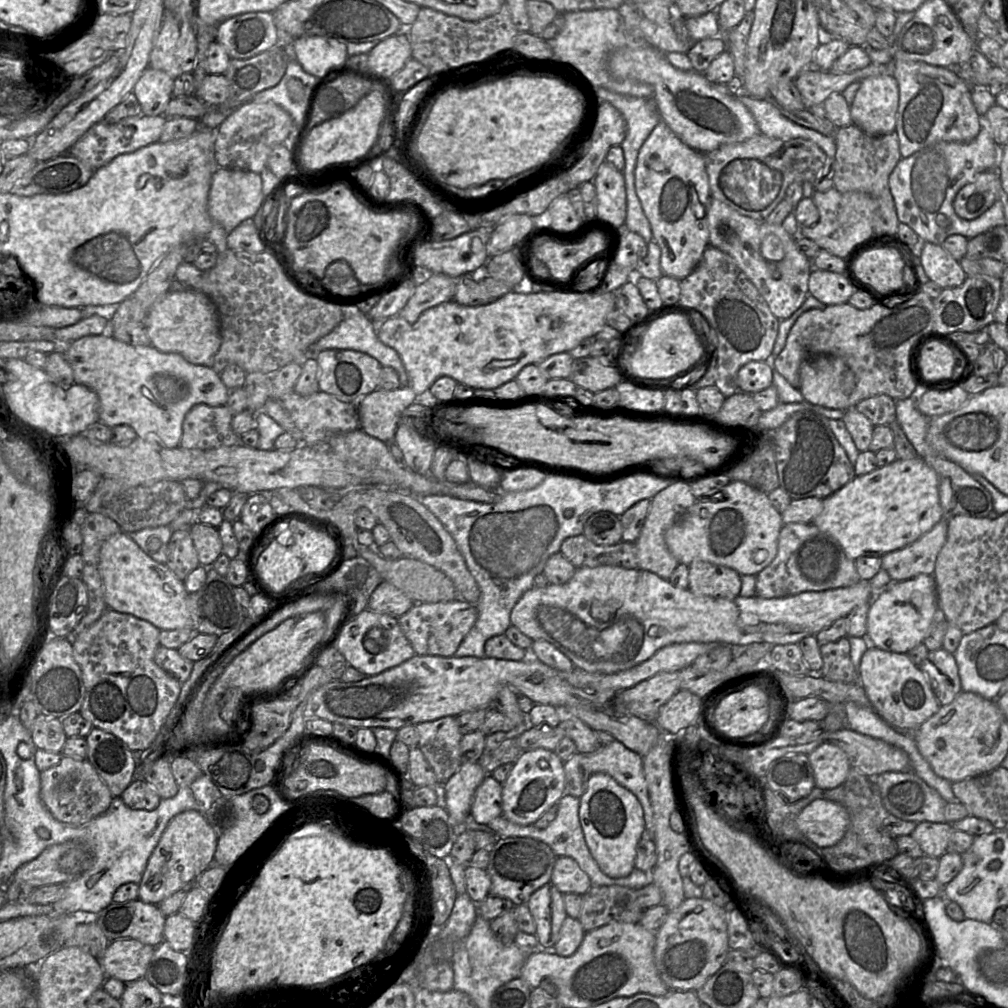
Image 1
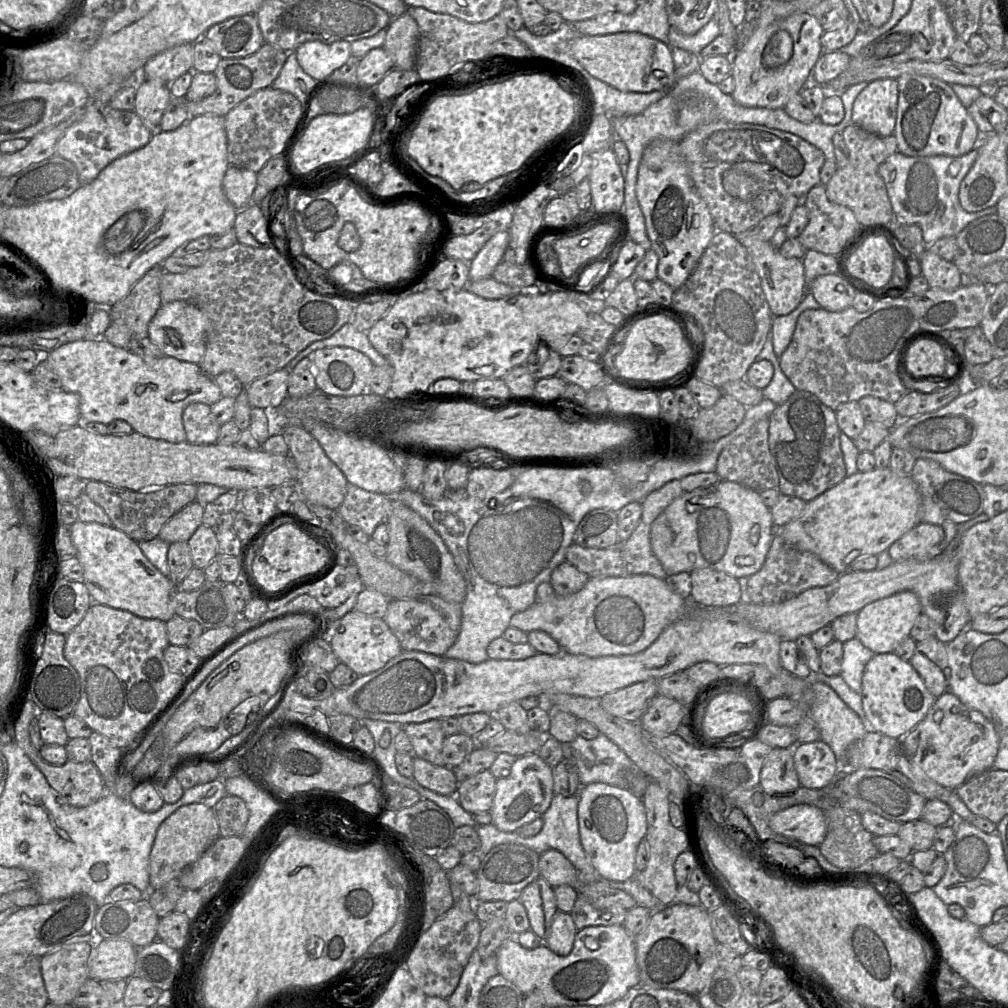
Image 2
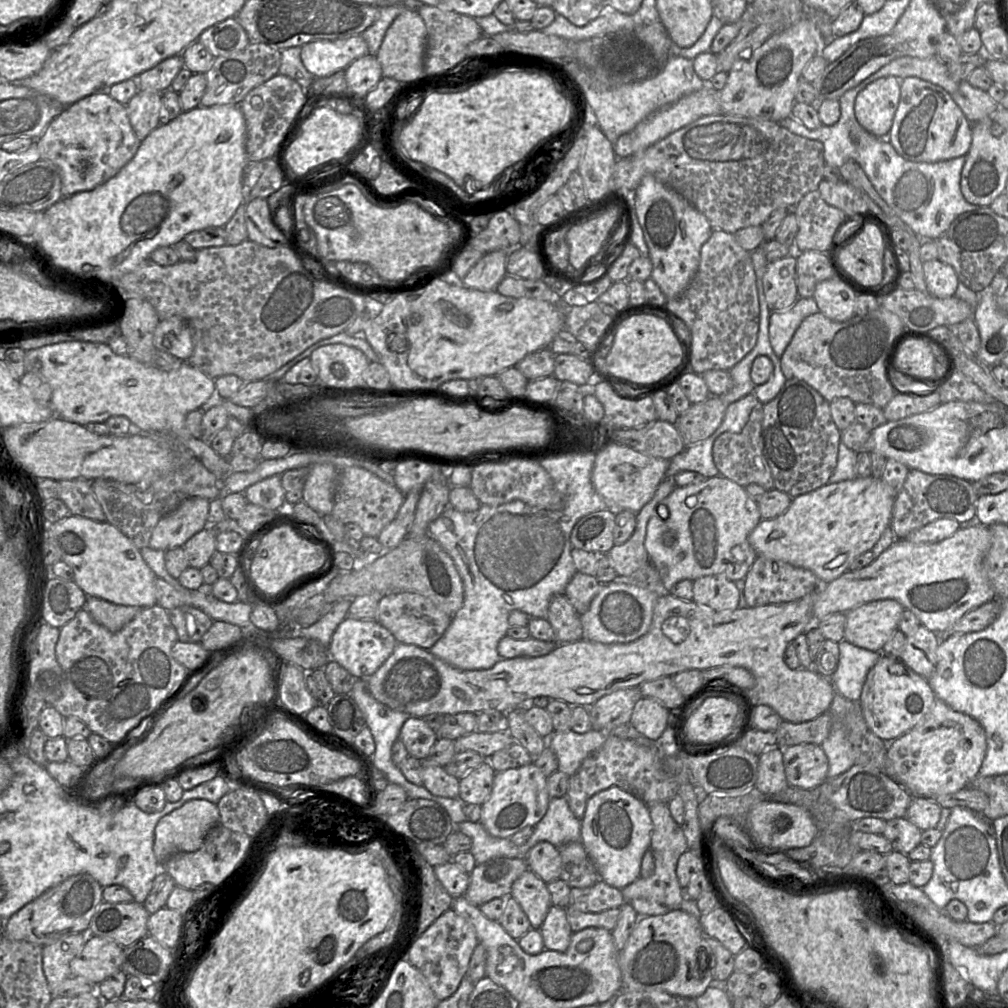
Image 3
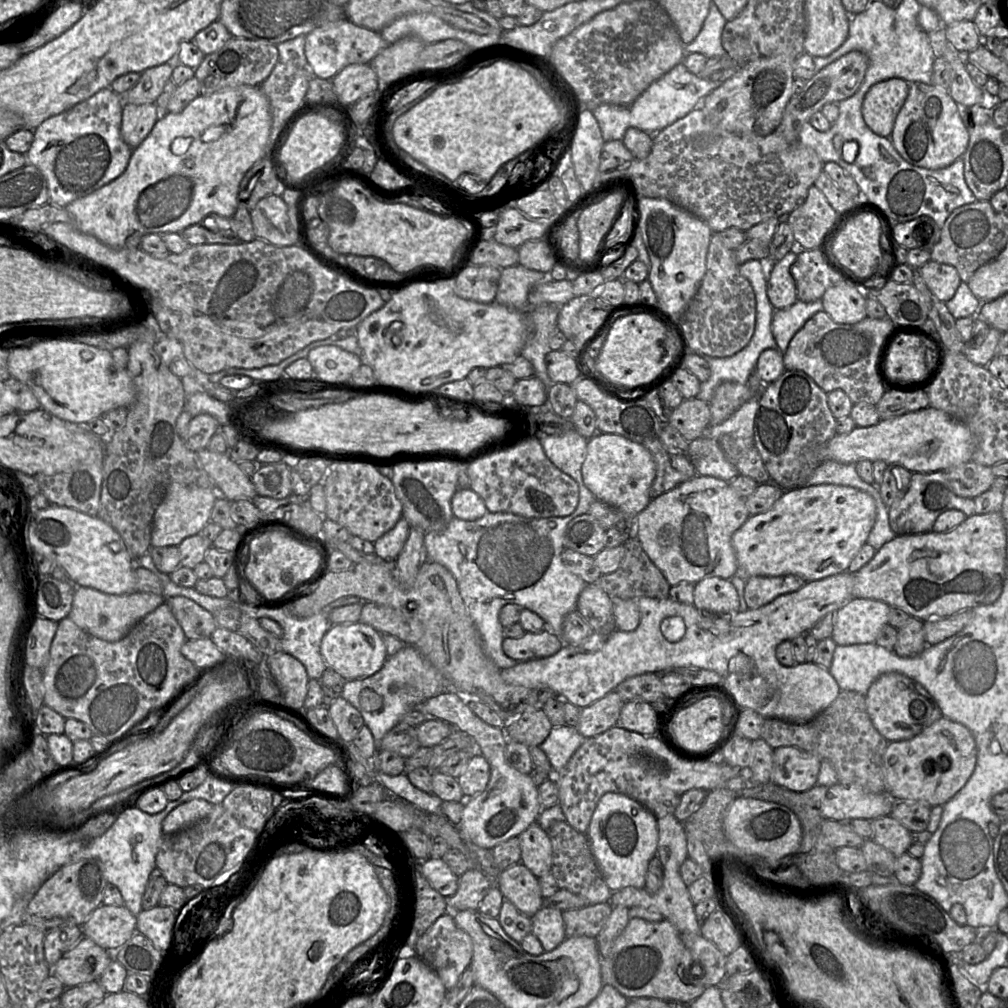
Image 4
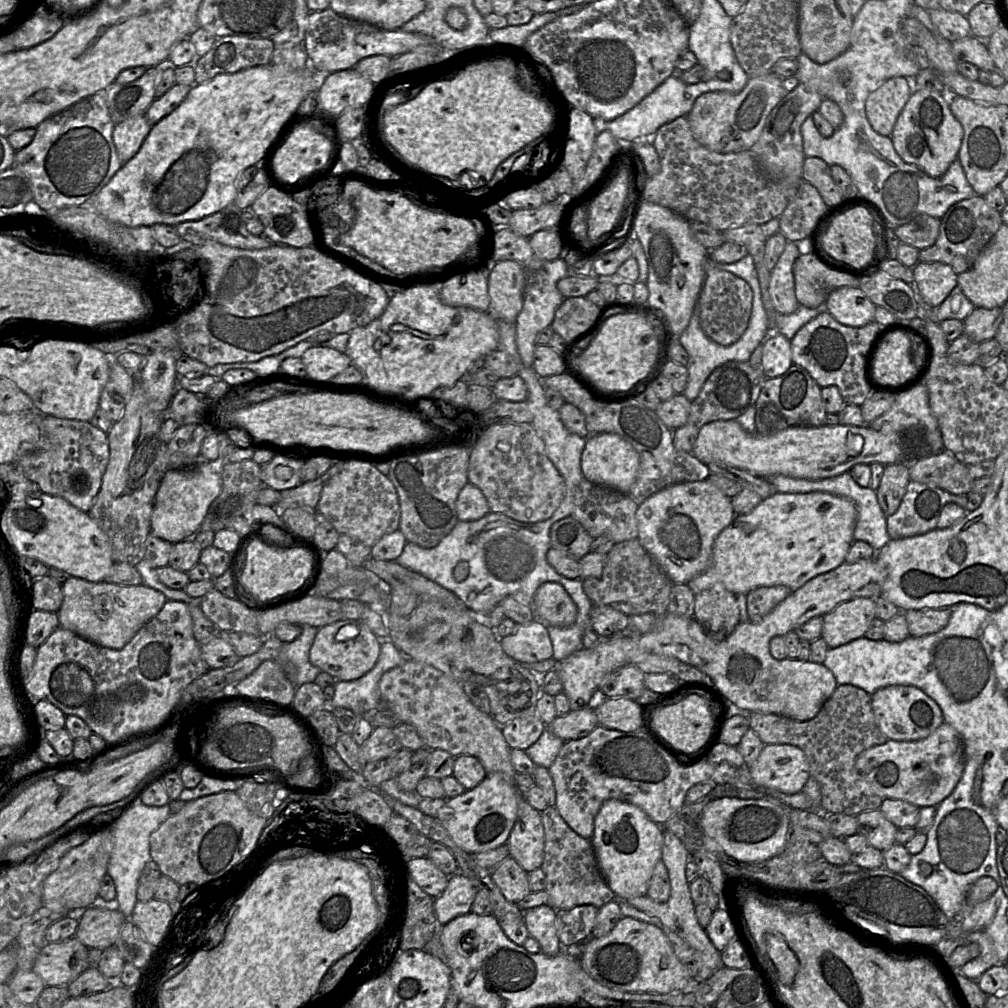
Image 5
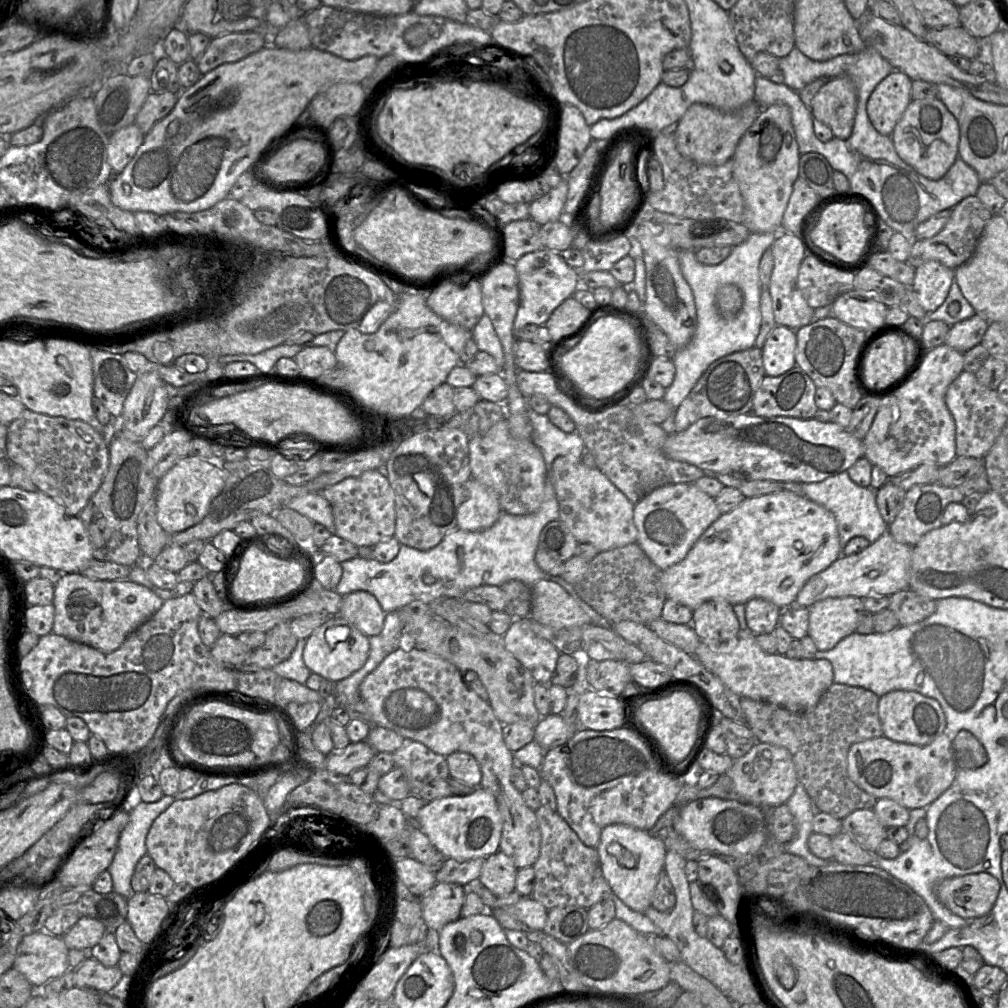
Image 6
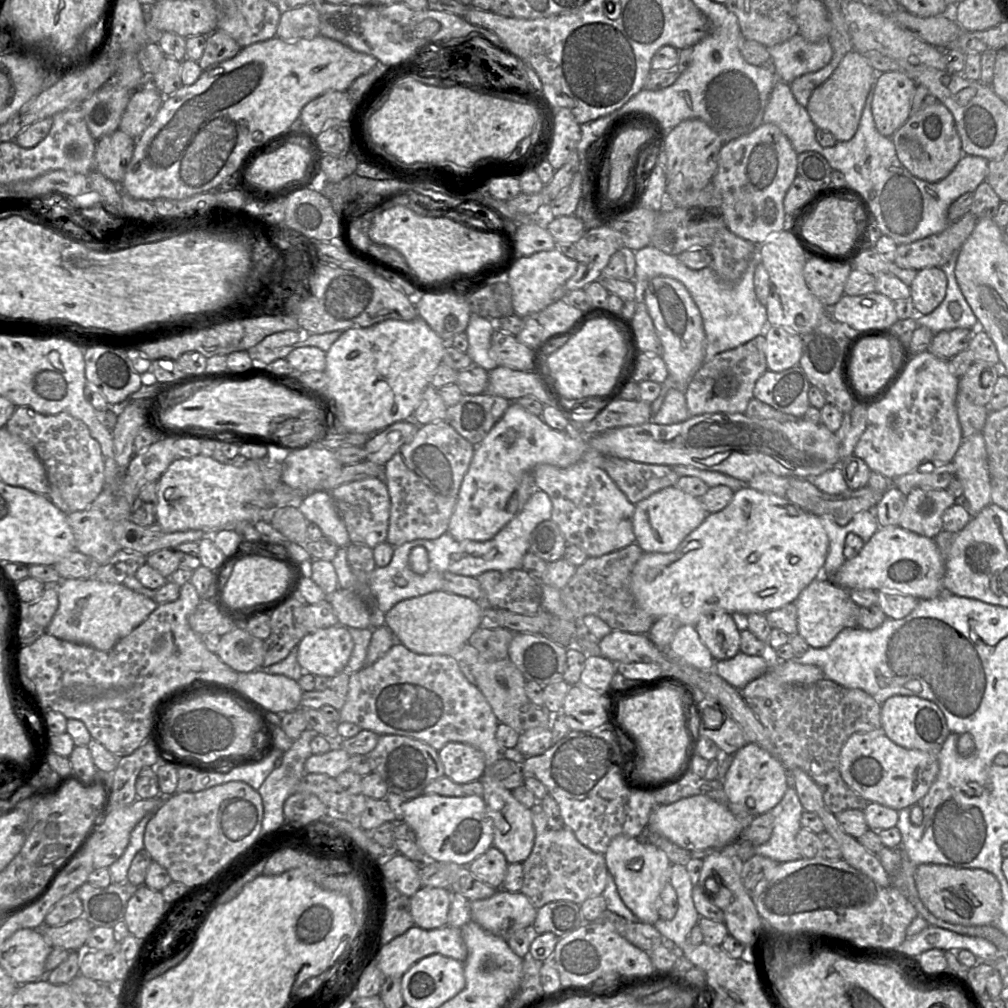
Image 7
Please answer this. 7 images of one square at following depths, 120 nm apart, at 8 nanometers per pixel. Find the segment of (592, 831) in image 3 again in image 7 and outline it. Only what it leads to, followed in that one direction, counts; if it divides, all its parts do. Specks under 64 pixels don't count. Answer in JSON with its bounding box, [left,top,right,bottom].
[603,835,672,925]

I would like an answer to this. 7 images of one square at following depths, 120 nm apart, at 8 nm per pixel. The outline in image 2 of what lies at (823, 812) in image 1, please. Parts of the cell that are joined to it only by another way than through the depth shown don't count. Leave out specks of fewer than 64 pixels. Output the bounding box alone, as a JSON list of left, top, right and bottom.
[769,804,827,846]

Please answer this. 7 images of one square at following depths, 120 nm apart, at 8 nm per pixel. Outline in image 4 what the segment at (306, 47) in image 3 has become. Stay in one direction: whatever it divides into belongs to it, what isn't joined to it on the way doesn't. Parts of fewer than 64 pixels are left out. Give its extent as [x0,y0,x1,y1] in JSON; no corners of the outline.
[304,18,388,80]

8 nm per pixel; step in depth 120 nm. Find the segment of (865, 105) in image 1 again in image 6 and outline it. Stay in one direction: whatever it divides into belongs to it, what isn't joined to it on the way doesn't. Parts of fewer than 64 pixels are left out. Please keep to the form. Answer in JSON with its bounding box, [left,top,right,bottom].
[867,70,911,136]

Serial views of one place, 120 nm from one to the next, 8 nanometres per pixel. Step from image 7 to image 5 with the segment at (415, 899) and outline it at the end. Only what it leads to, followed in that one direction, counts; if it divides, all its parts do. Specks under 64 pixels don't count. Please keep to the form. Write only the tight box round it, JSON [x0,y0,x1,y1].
[434,872,477,926]

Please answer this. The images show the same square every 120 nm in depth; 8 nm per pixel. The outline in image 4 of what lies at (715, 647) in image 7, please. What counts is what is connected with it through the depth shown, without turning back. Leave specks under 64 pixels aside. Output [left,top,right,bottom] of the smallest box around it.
[693,578,739,617]

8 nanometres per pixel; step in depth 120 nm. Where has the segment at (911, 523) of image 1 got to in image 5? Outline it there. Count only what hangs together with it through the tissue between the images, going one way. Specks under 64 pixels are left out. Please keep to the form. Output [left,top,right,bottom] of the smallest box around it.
[688,492,857,594]

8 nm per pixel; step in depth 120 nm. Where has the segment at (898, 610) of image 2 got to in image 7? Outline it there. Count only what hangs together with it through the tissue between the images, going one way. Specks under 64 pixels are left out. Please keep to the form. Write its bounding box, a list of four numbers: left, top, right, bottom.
[794,575,849,648]

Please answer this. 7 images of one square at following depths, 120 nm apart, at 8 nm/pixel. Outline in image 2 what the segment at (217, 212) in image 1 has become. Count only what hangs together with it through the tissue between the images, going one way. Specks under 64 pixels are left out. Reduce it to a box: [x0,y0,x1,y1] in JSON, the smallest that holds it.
[222,166,257,211]

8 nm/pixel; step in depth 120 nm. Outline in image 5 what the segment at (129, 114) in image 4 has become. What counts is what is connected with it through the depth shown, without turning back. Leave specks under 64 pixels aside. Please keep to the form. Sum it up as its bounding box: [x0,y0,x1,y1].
[112,114,152,164]

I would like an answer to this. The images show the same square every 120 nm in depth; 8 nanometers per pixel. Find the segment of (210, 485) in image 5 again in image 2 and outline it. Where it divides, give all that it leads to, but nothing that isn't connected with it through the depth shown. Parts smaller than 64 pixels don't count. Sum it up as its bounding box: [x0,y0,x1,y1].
[158,502,204,544]

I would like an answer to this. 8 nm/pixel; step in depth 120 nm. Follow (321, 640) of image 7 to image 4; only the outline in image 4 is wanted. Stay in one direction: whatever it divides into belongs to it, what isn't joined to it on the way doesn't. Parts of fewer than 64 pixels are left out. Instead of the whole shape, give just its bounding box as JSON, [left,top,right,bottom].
[321,622,388,680]

